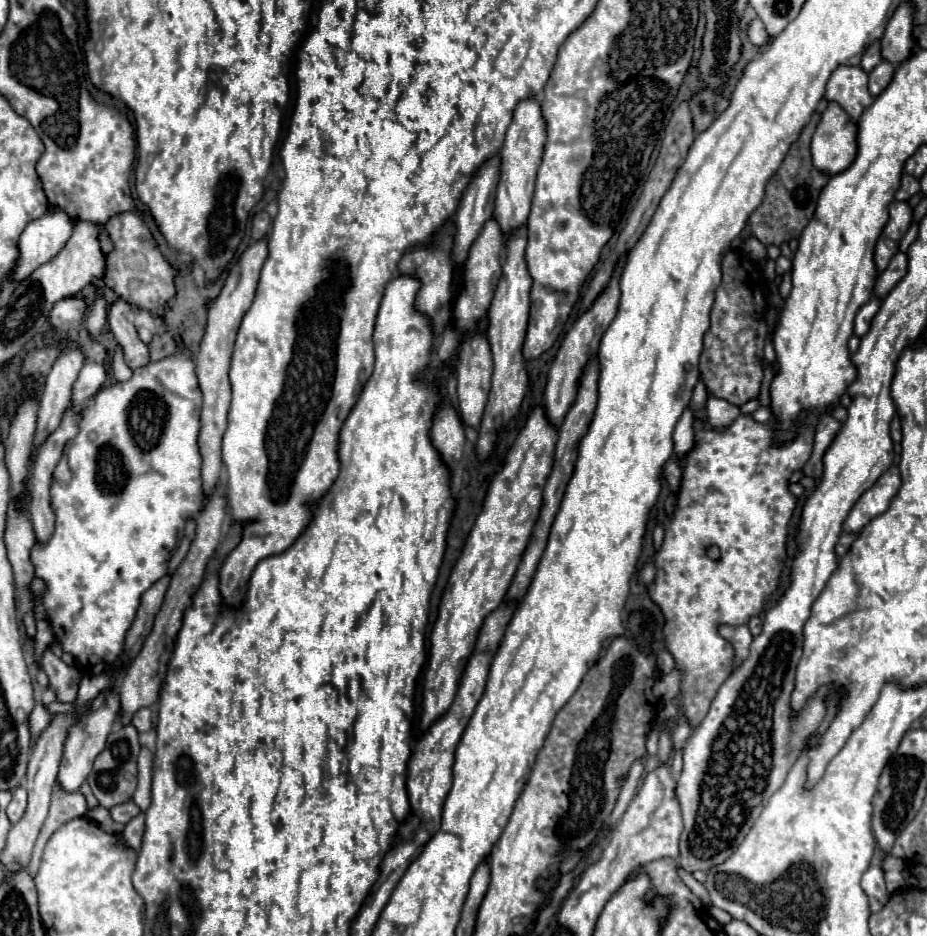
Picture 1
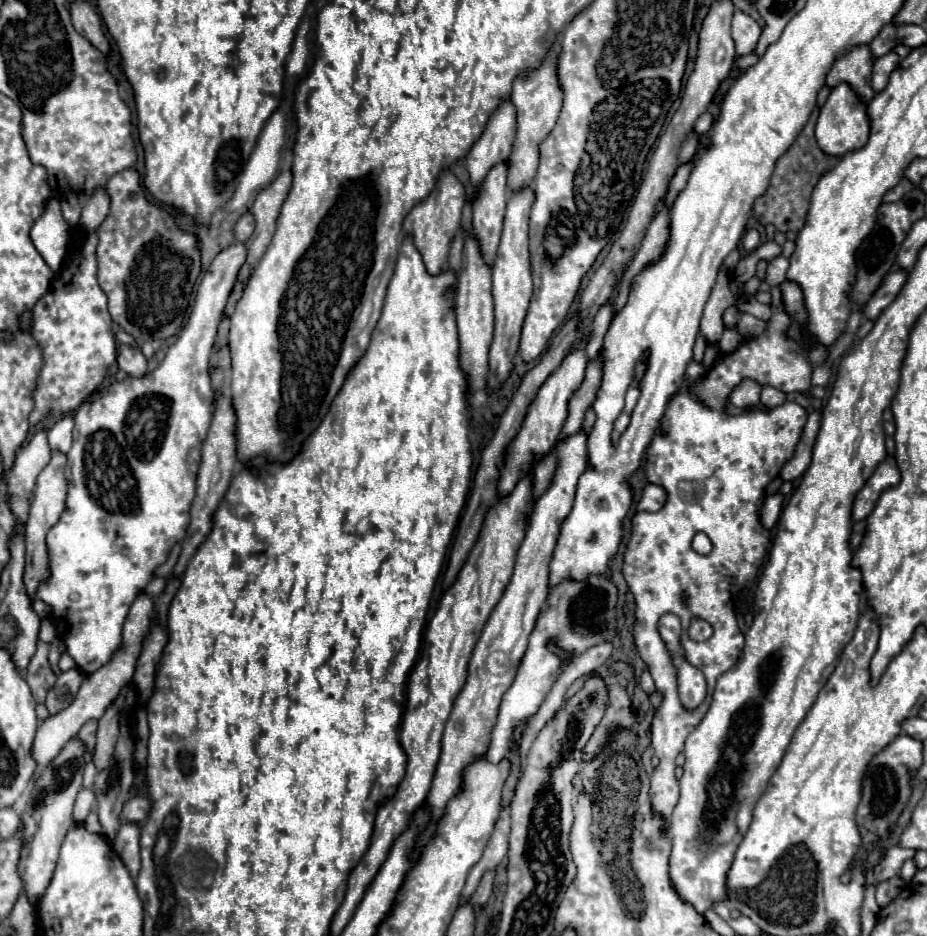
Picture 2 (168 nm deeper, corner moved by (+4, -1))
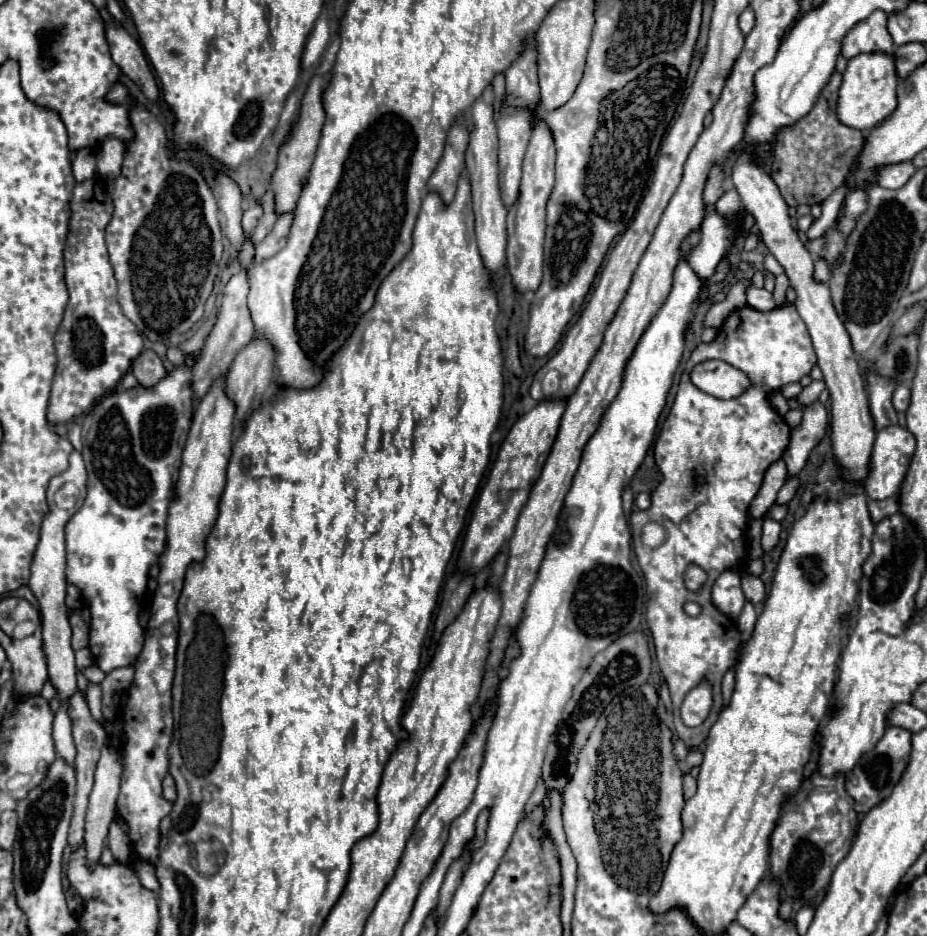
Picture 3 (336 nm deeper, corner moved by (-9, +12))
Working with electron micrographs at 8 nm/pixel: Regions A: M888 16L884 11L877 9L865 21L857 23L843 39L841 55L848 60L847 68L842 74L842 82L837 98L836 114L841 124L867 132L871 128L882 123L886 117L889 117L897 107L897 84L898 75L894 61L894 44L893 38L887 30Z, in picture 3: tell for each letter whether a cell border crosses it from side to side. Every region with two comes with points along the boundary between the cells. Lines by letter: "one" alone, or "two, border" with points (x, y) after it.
A: two, border (892, 55), (882, 52), (861, 52), (848, 60)

